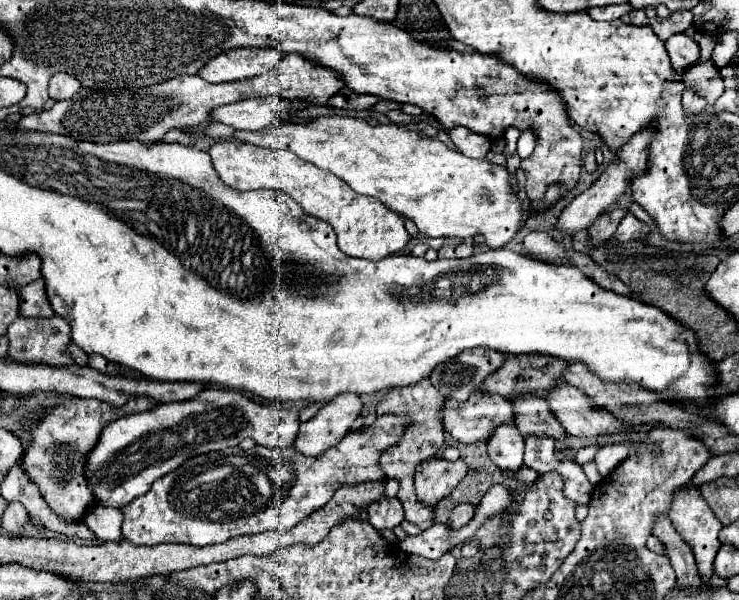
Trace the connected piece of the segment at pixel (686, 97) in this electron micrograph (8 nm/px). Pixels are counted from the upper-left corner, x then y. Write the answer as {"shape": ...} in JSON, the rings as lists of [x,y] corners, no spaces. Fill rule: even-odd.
{"shape":[[[693,90],[683,92],[683,108],[691,112],[699,112],[699,102],[705,102],[701,94],[693,94]]]}

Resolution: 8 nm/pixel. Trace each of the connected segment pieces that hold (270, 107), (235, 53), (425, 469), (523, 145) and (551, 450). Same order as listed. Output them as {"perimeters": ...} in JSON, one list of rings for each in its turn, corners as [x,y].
{"perimeters":[[[[249,98],[233,102],[229,106],[219,106],[213,110],[211,122],[221,122],[233,126],[235,130],[261,130],[267,128],[279,114],[289,110],[289,102],[281,98]]],[[[237,48],[211,58],[199,72],[209,82],[231,82],[273,70],[283,54],[277,48]]],[[[439,456],[425,460],[415,472],[415,490],[423,504],[437,506],[439,500],[449,496],[453,488],[465,478],[467,464],[463,460],[449,462]]],[[[525,130],[521,132],[519,136],[519,142],[517,142],[517,156],[523,160],[527,158],[531,152],[533,152],[533,146],[535,146],[535,138],[533,138],[533,132],[531,130]]],[[[525,438],[525,466],[533,468],[537,474],[547,474],[555,470],[557,464],[553,438]]]]}

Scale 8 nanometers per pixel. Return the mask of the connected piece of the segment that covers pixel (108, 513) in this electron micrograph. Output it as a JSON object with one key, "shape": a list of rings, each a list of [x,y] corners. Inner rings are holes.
{"shape":[[[95,506],[85,516],[85,524],[103,542],[113,542],[113,540],[121,540],[123,538],[121,536],[121,522],[123,522],[123,514],[121,514],[119,508]]]}

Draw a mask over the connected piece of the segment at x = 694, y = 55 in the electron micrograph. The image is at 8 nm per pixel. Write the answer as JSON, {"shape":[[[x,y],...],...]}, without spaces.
{"shape":[[[675,34],[665,42],[667,54],[671,58],[671,66],[675,72],[681,74],[681,70],[687,70],[689,66],[695,66],[699,62],[699,46],[693,38],[685,34]]]}

